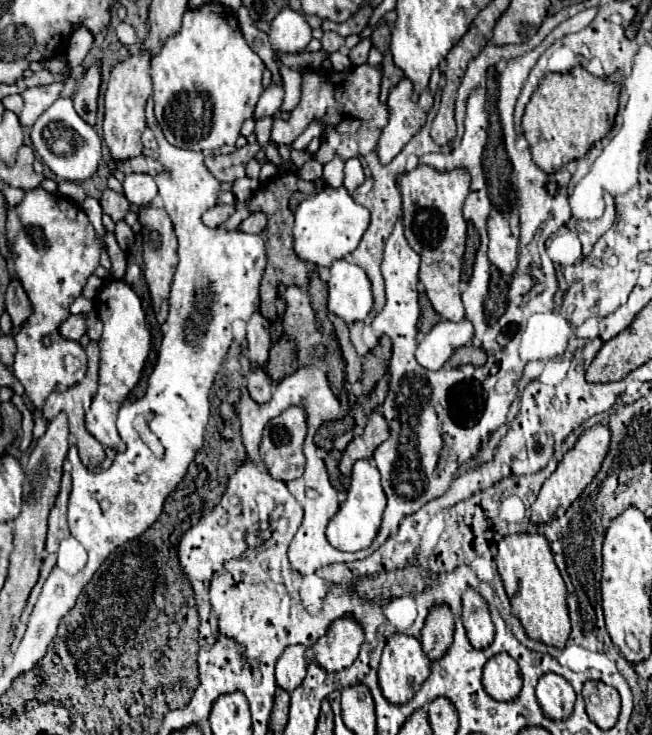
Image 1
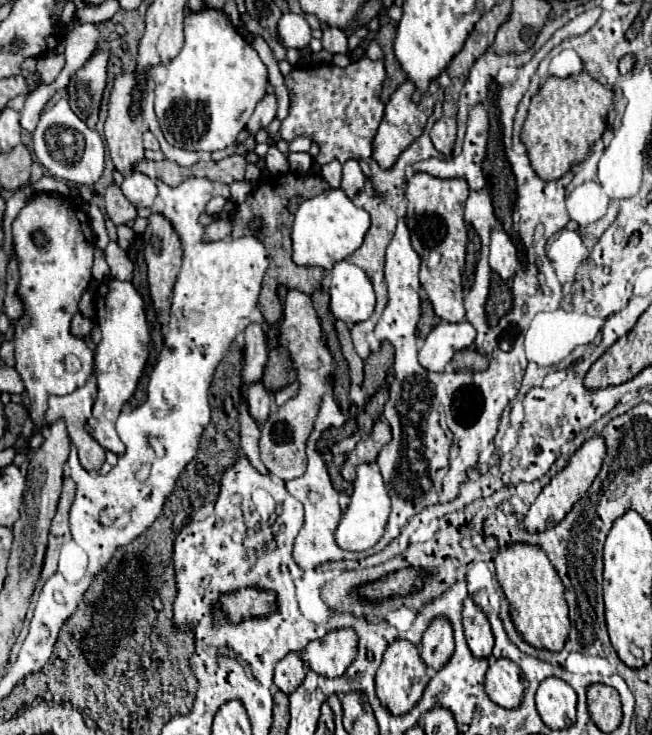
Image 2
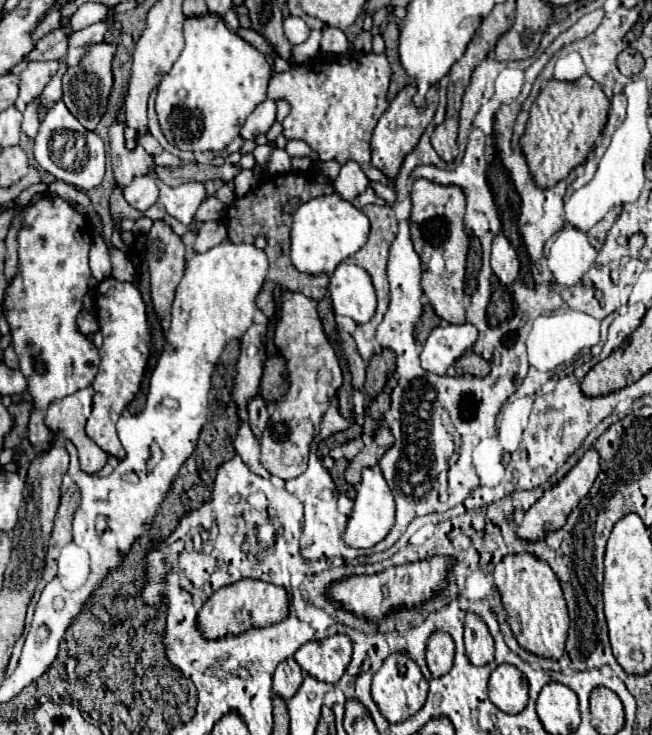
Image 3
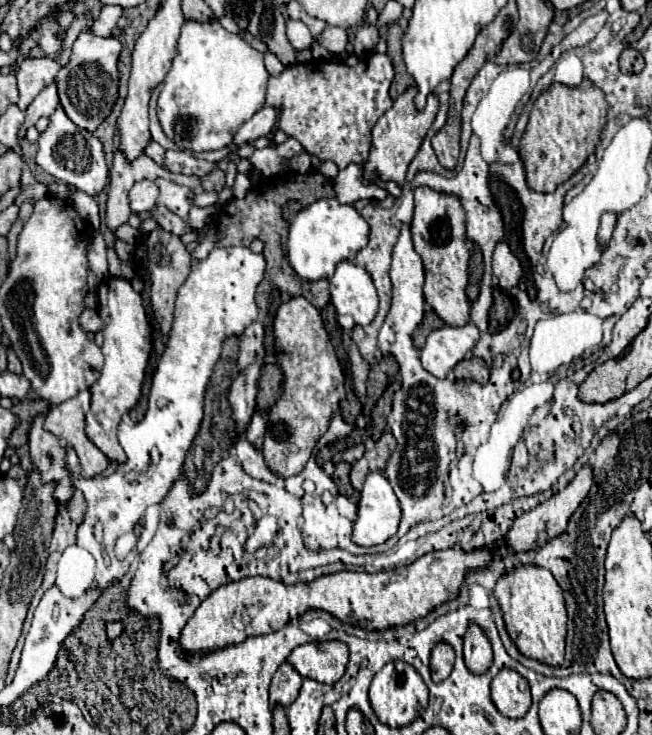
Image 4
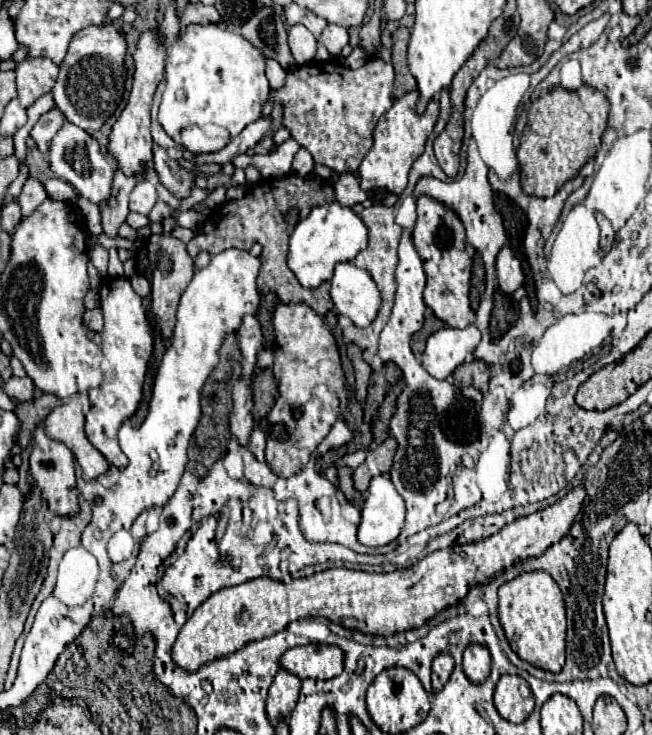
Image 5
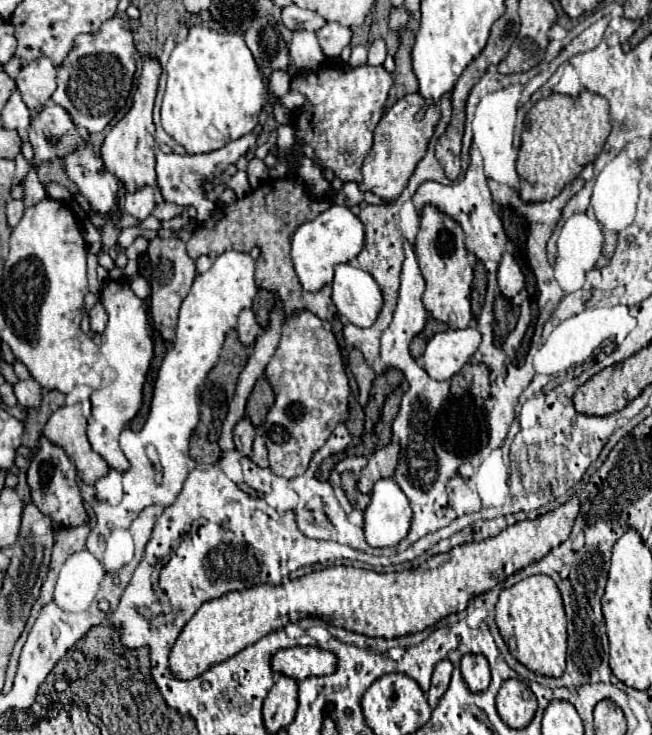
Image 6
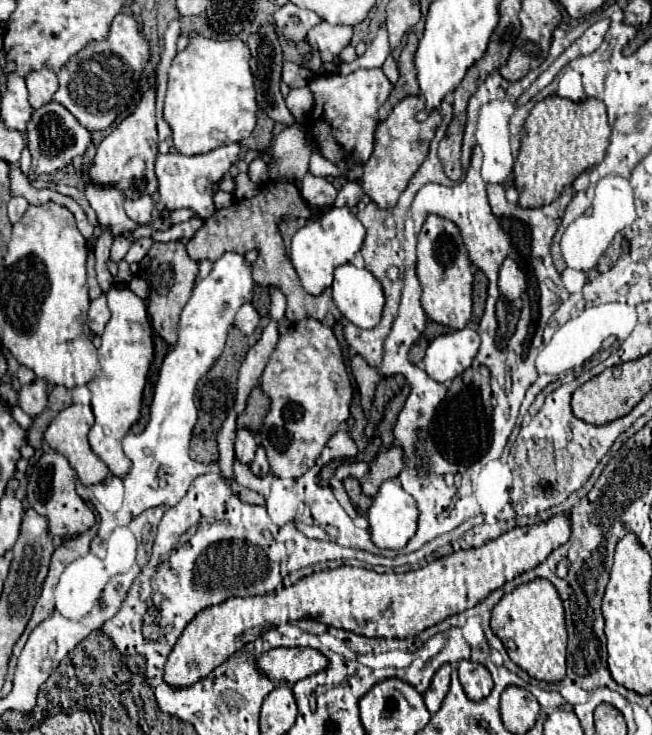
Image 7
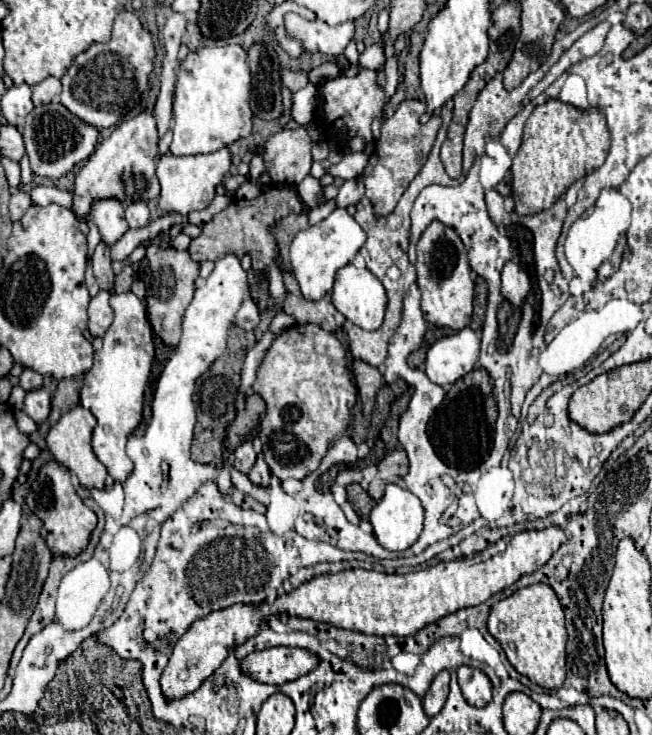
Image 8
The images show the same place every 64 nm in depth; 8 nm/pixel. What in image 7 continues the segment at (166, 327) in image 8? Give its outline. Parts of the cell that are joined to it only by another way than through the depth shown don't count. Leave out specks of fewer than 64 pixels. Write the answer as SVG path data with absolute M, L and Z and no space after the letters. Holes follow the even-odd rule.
M154 242L148 252L150 264L150 296L148 296L148 314L152 320L152 328L168 342L176 344L178 340L178 320L180 312L186 306L188 298L192 296L194 280L198 276L198 264L188 256L186 246L178 242Z

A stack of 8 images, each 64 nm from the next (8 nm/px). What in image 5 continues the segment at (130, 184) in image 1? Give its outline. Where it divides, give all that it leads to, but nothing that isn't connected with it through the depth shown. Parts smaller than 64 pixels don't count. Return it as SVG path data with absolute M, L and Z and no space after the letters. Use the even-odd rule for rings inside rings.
M142 180L136 184L136 188L130 194L130 212L138 212L142 216L148 216L152 206L156 204L156 188L148 180Z

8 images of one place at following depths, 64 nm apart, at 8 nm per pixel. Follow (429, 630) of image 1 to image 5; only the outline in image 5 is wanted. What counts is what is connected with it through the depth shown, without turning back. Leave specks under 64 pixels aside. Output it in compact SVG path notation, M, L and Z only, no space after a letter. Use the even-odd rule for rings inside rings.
M440 654L434 658L434 662L432 662L432 688L436 692L440 692L444 688L444 684L450 680L452 668L454 668L454 662L452 662L450 654Z

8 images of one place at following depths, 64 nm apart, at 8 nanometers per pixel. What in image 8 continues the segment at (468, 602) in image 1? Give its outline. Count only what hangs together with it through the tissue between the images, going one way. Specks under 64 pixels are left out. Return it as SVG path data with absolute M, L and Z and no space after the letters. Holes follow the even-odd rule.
M460 666L458 668L458 684L462 694L470 706L484 708L492 700L492 684L484 672L478 668Z

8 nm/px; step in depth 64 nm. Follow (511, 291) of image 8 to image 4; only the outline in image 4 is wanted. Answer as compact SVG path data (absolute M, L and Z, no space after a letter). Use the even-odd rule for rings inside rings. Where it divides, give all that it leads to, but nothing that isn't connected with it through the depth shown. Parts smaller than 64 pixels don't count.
M500 242L494 250L494 260L492 260L494 276L500 280L500 288L512 290L520 278L522 278L522 268L518 258L512 254L506 242Z

